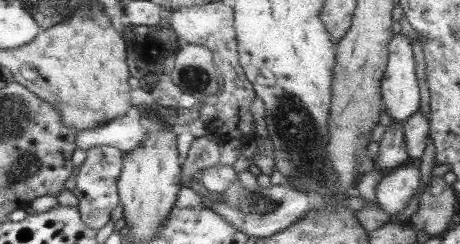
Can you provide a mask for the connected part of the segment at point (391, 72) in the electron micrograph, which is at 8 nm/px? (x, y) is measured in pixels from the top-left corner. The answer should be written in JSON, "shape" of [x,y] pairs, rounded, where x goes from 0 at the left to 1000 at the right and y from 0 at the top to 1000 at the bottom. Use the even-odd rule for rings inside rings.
{"shape":[[[857,143],[846,180],[846,254],[828,352],[830,430],[852,492],[874,504],[909,455],[909,357],[900,234],[883,152]]]}

